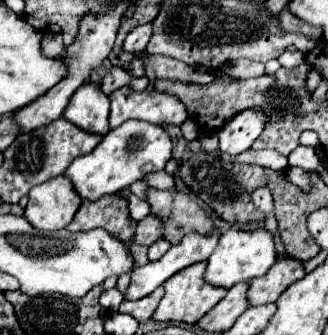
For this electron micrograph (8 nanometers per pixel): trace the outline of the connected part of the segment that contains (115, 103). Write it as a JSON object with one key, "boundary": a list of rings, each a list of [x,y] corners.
{"boundary":[[[123,86],[109,94],[109,102],[111,102],[109,114],[111,128],[121,126],[129,118],[163,126],[163,124],[181,124],[189,116],[183,102],[177,96],[163,94],[157,90],[149,94],[147,90],[135,92],[131,86]]]}

